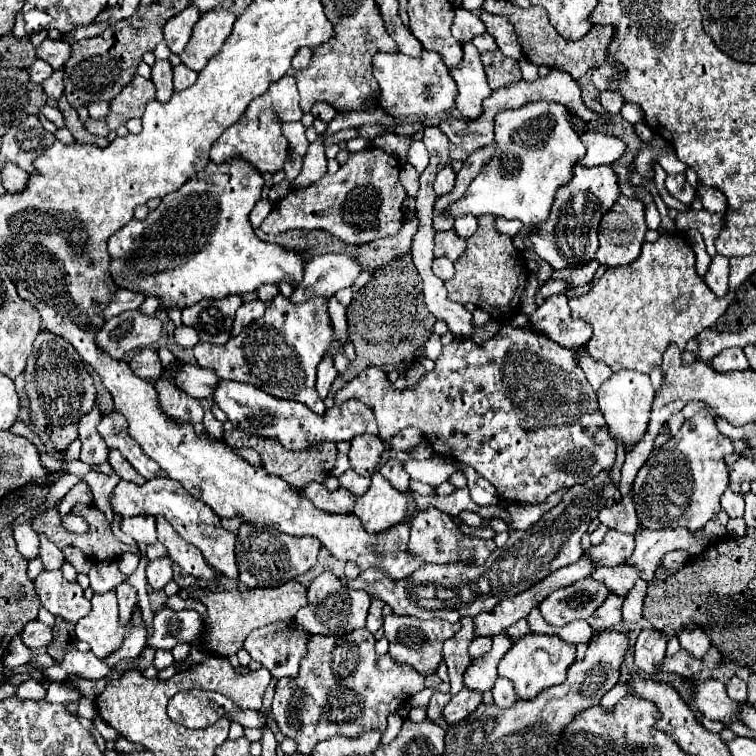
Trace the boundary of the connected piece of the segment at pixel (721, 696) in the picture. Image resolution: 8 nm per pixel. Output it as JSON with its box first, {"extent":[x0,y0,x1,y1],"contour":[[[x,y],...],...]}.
{"extent":[695,681,741,721],"contour":[[[695,681],[697,685],[697,697],[695,705],[703,711],[705,717],[713,721],[741,721],[739,719],[739,707],[741,703],[731,699],[725,691],[725,685],[721,681]]]}

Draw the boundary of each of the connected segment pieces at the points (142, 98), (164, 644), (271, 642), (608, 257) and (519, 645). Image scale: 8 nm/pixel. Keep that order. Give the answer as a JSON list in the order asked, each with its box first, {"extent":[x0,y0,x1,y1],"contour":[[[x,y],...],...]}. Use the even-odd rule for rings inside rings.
[{"extent":[85,75,155,137],"contour":[[[135,75],[133,81],[111,101],[111,113],[101,121],[89,119],[85,123],[85,129],[93,135],[107,137],[111,131],[115,131],[119,125],[125,125],[129,119],[143,117],[145,105],[153,99],[155,99],[153,81]]]},{"extent":[147,607,203,649],"contour":[[[163,607],[153,621],[153,635],[147,645],[155,649],[173,649],[179,643],[193,643],[199,639],[203,629],[203,619],[197,611],[173,611]]]},{"extent":[245,621,309,677],"contour":[[[295,621],[271,623],[247,635],[245,651],[251,659],[261,661],[273,677],[295,677],[299,661],[305,655],[307,639],[309,635]]]},{"extent":[595,195,647,267],"contour":[[[619,195],[615,205],[603,215],[603,219],[599,223],[599,249],[597,249],[595,259],[601,265],[609,265],[609,267],[619,267],[619,265],[627,265],[627,263],[635,261],[639,257],[645,233],[647,233],[647,225],[645,225],[643,203],[637,199]]]},{"extent":[499,633,575,701],"contour":[[[529,633],[521,637],[513,647],[503,655],[499,663],[499,677],[509,679],[513,683],[515,695],[523,701],[533,699],[537,693],[545,691],[551,685],[563,683],[567,667],[575,661],[575,645],[565,643],[557,635],[537,635]]]}]

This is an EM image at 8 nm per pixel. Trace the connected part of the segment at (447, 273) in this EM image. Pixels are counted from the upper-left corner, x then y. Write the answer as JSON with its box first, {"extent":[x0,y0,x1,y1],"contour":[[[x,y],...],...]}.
{"extent":[433,257,455,281],"contour":[[[439,257],[439,259],[435,259],[435,261],[433,261],[433,273],[435,273],[439,279],[447,281],[447,279],[453,279],[455,269],[453,269],[453,263],[451,263],[449,259]]]}

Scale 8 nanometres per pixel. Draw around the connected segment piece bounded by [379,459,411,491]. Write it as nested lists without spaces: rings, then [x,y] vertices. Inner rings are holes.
[[[389,459],[389,461],[379,469],[379,473],[381,473],[383,477],[387,477],[393,487],[399,487],[399,491],[405,491],[405,489],[409,487],[409,479],[411,479],[411,477],[405,473],[403,461]]]

